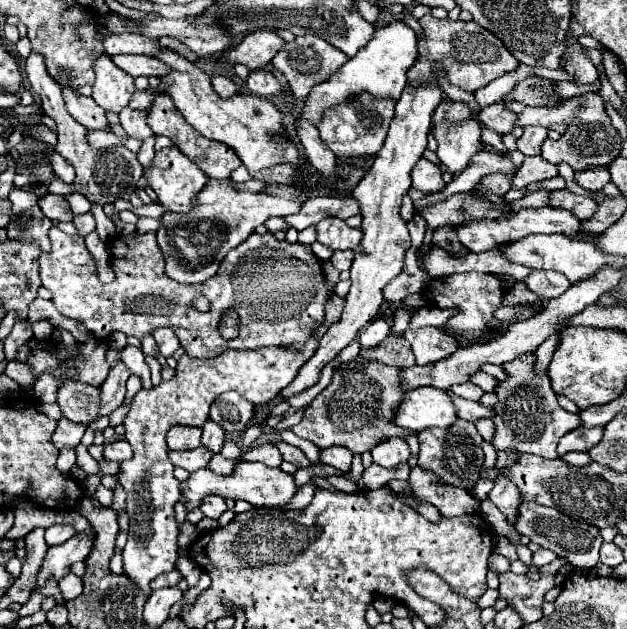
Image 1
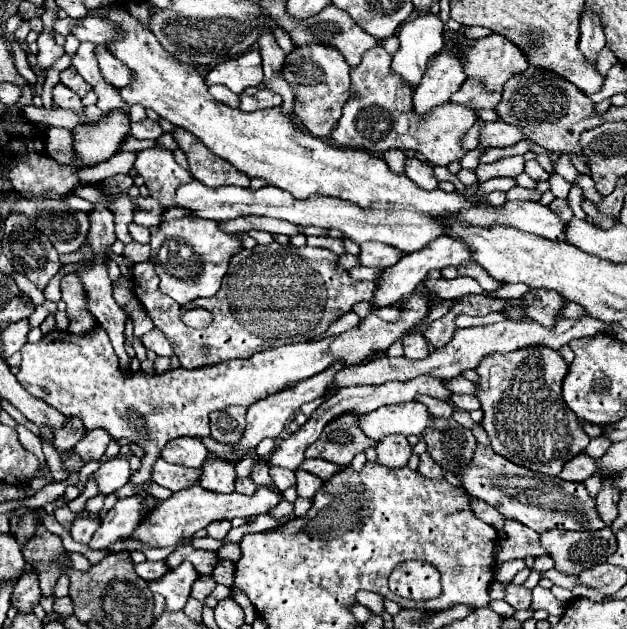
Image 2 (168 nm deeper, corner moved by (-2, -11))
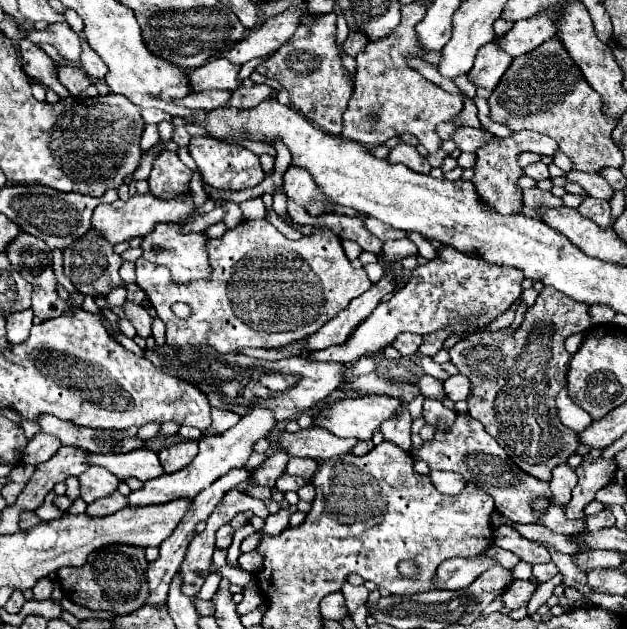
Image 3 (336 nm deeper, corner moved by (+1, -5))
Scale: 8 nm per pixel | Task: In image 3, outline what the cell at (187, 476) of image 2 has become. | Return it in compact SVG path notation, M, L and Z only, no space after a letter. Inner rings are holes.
M135 450L129 454L87 454L89 466L103 466L121 482L137 478L141 482L153 480L163 474L159 458L153 450Z

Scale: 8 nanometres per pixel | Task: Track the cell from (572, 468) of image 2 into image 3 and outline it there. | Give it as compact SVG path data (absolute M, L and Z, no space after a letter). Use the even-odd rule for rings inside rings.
M559 466L557 470L553 470L553 480L551 480L551 500L553 504L565 506L571 500L571 492L577 484L577 474L573 468L569 466Z

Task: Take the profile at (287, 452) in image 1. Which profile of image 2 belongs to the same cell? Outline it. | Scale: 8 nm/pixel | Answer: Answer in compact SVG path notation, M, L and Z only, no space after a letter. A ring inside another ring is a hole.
M302 468L296 470L296 490L298 490L298 496L312 498L322 486L324 486L324 482L318 476L312 476L310 472L306 472Z

